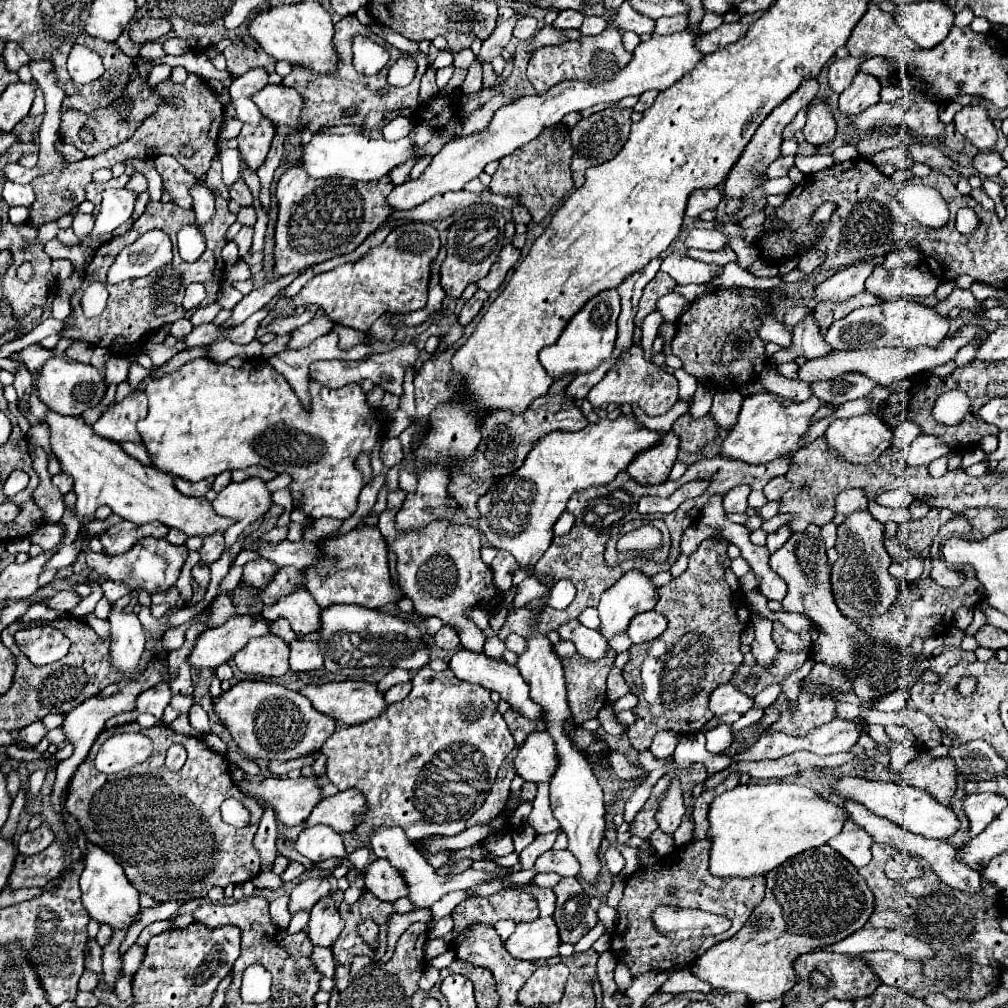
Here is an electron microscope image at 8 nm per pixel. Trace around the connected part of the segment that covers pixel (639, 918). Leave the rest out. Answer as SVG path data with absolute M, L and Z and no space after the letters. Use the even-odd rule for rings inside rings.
M695 840L685 846L679 846L669 854L669 866L659 866L651 870L637 870L625 880L623 898L617 906L617 922L611 932L611 952L617 962L627 964L633 976L641 976L647 972L667 972L681 964L691 964L697 956L707 952L713 944L719 944L731 936L735 936L751 916L753 908L763 900L765 878L715 878L709 874L709 840ZM673 904L677 908L689 906L705 906L705 912L723 914L731 920L731 928L717 936L693 938L693 940L671 940L661 934L651 914L657 906Z

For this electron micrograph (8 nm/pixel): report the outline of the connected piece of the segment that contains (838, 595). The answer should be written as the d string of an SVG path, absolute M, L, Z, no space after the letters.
M859 510L845 516L845 522L837 526L835 550L839 560L831 568L831 590L835 594L835 604L847 618L877 616L889 610L889 606L899 596L899 582L889 576L887 568L891 558L883 546L885 526L873 518L869 510Z

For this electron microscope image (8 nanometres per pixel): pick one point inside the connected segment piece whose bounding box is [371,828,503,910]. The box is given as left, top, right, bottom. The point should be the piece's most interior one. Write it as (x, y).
(425, 886)

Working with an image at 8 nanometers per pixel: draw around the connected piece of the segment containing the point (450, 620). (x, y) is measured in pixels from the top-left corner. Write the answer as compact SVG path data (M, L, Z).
M385 510L379 516L377 528L381 530L389 550L397 554L399 588L413 600L417 618L439 618L445 626L457 630L463 648L471 652L483 652L487 634L467 616L467 610L477 604L477 608L497 612L503 602L503 592L495 588L491 568L481 560L481 532L471 524L431 522L421 532L397 534L395 512L397 510Z

